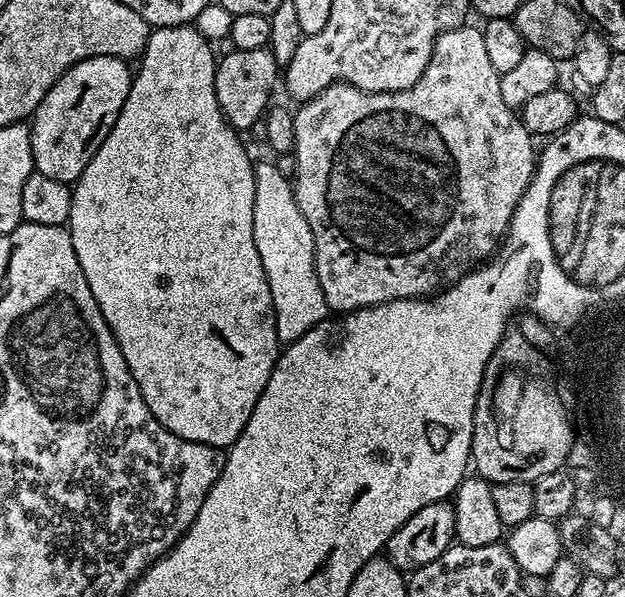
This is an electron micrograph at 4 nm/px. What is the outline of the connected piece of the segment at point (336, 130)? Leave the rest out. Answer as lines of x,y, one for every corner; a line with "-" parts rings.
465,24
442,32
434,40
430,64
426,64
426,72
422,72
420,79
410,88
375,94
354,88
347,82
336,82
330,88
318,92
318,96
303,103
300,110
295,111
296,178
294,174
292,191
296,193
298,208
302,208
302,216
306,216
306,224
310,224
310,232
314,236
318,284
322,284
329,311
361,310
399,298
435,295
453,286
460,278
465,278
471,270
477,269
481,263
497,253
502,239
507,235
514,212
530,184
532,174
536,171
538,161
537,147
532,147
534,135
521,122
519,113
508,107
506,100
502,100
500,76
486,52
483,29
479,25

